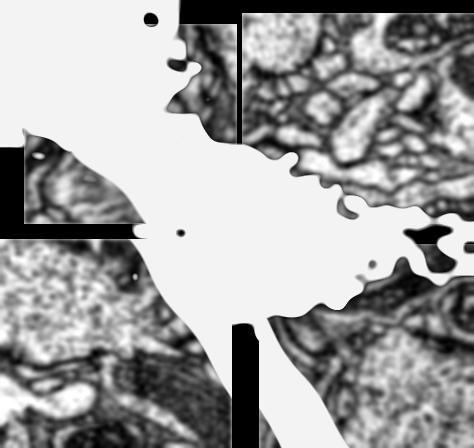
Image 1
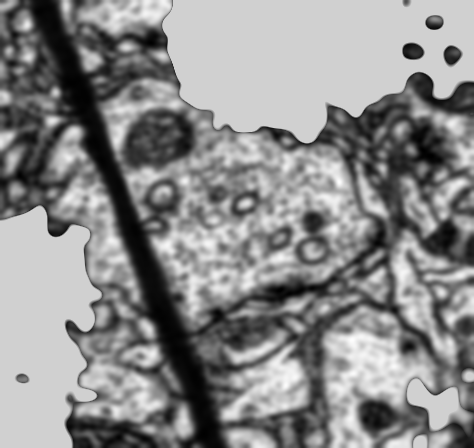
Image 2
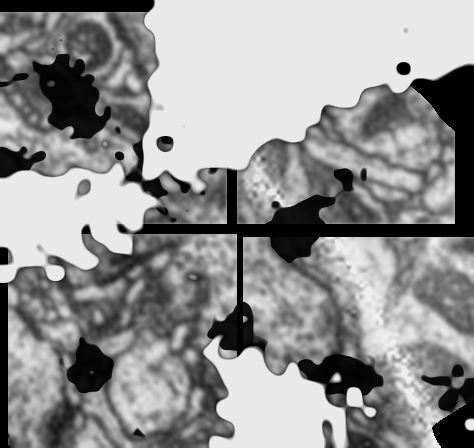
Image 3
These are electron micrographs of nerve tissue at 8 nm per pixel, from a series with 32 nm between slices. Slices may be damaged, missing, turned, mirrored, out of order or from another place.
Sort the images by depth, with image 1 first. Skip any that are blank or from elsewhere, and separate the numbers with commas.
1, 3, 2

